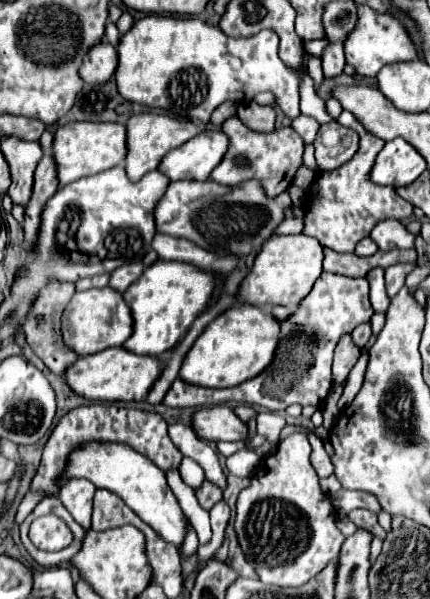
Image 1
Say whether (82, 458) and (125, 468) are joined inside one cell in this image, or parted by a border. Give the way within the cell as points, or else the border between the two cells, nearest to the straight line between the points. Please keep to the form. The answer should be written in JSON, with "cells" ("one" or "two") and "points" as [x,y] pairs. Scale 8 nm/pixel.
{"cells":"one","points":[[103,458]]}

